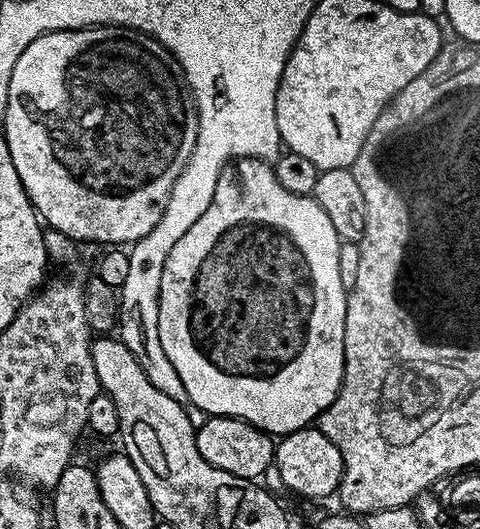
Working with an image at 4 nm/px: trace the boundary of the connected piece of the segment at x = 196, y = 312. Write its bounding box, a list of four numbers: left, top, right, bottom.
[158,158,348,438]

